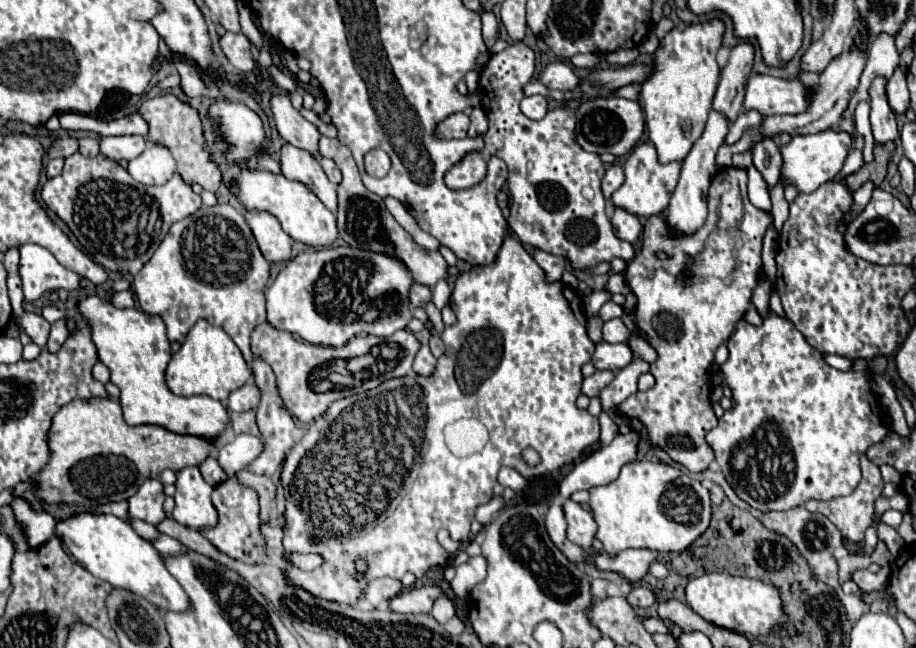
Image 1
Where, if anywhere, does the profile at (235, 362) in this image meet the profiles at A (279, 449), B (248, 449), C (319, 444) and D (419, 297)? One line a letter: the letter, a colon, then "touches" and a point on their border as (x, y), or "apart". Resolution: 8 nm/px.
A: touches (250, 369)
B: apart
C: apart
D: apart

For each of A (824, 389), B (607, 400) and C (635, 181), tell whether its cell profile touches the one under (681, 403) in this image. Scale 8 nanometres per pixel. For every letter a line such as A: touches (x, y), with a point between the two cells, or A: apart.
A: touches (708, 442)
B: touches (627, 397)
C: touches (652, 215)

